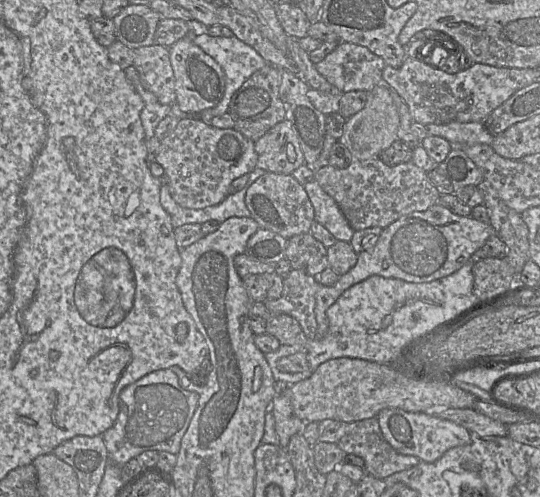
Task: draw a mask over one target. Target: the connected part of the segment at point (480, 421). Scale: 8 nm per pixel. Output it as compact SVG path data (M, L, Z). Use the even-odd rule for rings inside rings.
M448 408L435 415L464 426L481 437L507 436L508 425L494 420L473 408Z

